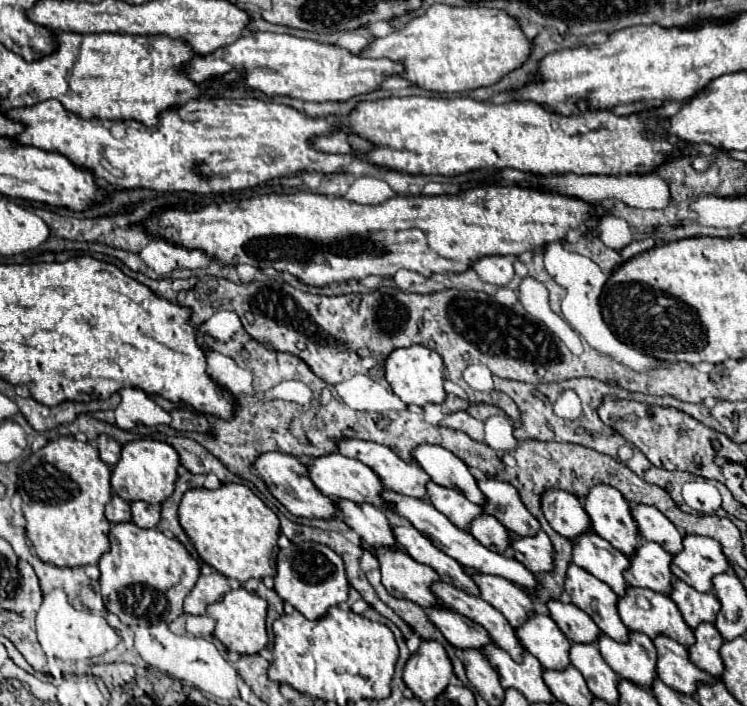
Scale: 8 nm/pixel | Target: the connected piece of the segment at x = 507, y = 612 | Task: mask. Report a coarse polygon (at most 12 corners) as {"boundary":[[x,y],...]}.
{"boundary":[[472,567],[480,597],[512,627],[532,615],[532,601],[516,583]]}

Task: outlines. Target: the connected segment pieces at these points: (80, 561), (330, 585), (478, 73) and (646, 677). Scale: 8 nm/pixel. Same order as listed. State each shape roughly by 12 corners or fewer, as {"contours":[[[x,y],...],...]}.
{"contours":[[[74,437],[18,469],[40,561],[96,565],[110,551],[110,467]],[[326,545],[278,553],[274,591],[306,619],[348,599]],[[432,5],[358,55],[434,93],[494,85],[530,39],[498,9]],[[630,631],[626,643],[596,639],[600,655],[616,671],[650,689],[656,649],[644,633]]]}

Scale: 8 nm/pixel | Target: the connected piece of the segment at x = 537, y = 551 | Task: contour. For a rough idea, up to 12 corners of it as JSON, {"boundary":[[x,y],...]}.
{"boundary":[[544,531],[512,539],[514,559],[532,573],[552,569],[554,549]]}

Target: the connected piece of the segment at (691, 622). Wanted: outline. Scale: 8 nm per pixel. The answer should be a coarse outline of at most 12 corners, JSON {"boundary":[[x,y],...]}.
{"boundary":[[674,579],[670,599],[686,625],[716,619],[720,603],[712,591],[698,593]]}

